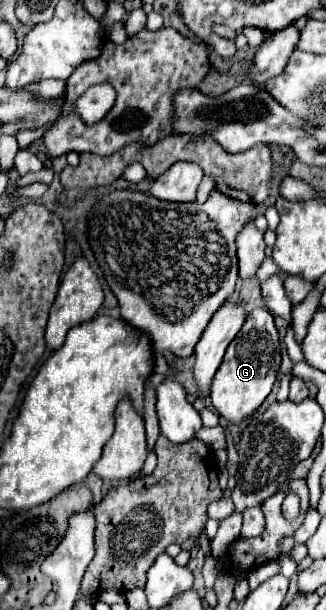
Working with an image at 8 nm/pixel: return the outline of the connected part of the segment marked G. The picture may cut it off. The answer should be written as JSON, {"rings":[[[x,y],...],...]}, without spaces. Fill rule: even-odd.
{"rings":[[[255,308],[253,312],[247,314],[243,328],[229,344],[225,358],[213,378],[209,396],[217,414],[229,424],[239,424],[241,420],[251,416],[273,390],[279,366],[281,366],[281,348],[273,316],[267,308]]]}

